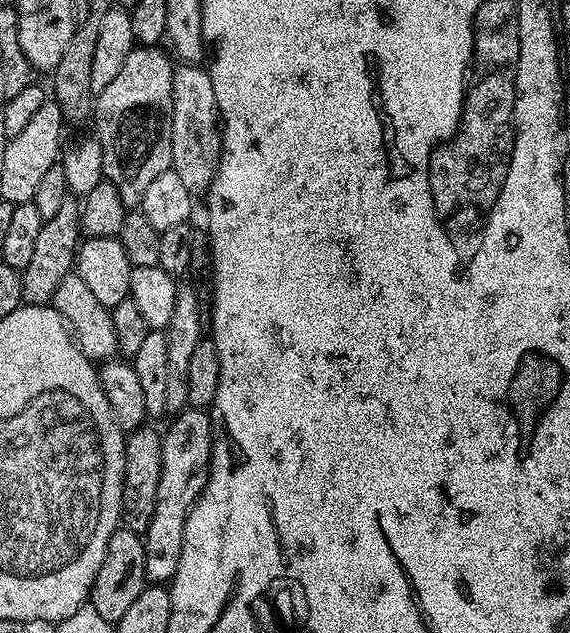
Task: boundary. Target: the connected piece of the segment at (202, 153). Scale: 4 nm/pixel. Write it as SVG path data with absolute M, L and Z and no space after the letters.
M183 63L175 67L171 141L171 165L177 177L181 177L192 197L202 196L219 172L219 161L223 158L223 132L217 97L213 93L210 70L202 66Z

